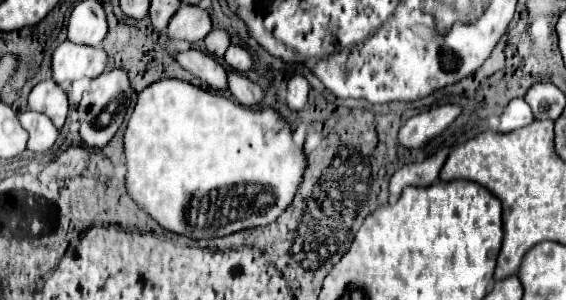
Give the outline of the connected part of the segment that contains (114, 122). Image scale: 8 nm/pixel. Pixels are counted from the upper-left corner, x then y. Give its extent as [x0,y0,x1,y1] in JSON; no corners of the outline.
[76,70,132,150]

